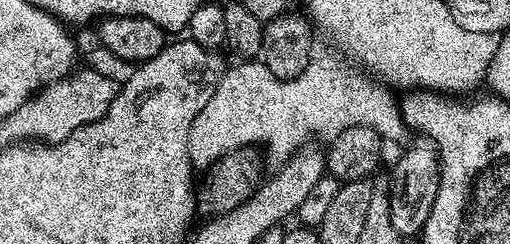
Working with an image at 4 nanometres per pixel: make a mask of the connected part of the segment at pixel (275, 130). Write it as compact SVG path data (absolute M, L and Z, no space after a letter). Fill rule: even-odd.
M238 61L222 74L216 93L192 121L188 149L195 168L209 169L228 153L263 143L265 158L281 165L311 142L310 135L329 141L353 127L370 127L383 141L394 143L408 135L396 95L394 99L384 84L358 71L342 71L338 63L326 63L321 71L311 61L300 77L278 79L261 61Z

